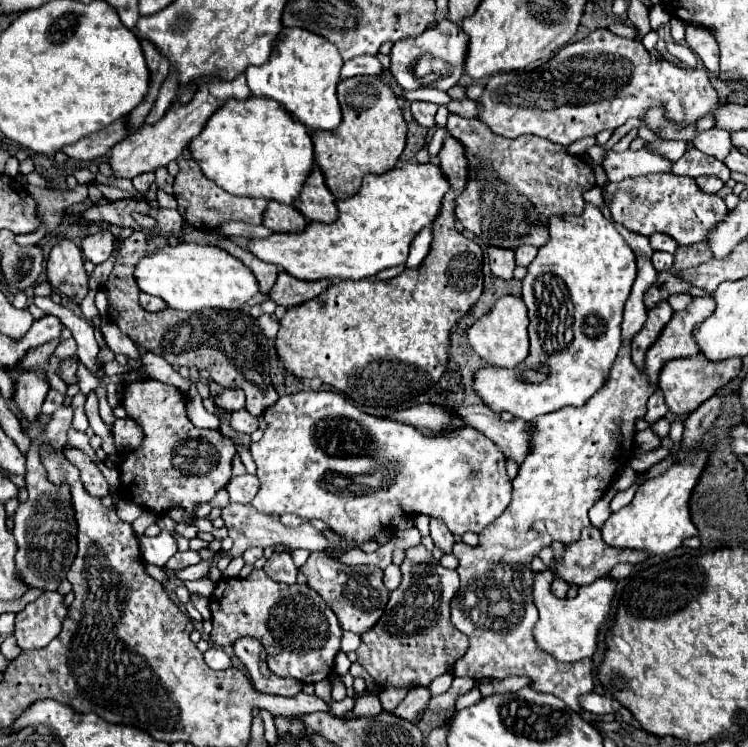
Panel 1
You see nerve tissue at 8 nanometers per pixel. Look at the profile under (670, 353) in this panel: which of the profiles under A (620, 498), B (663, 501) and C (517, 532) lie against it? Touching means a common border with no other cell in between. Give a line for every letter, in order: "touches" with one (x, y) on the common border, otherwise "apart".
A: apart
B: apart
C: touches (647, 379)

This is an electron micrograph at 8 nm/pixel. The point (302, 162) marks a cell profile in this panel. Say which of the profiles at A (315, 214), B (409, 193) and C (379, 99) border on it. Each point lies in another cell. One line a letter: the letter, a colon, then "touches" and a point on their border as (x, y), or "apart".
A: touches (300, 193)
B: touches (292, 232)
C: touches (313, 147)

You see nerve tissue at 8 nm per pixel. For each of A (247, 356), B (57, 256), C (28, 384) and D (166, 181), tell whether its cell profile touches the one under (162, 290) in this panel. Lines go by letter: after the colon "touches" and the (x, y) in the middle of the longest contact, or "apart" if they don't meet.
A: touches (204, 309)
B: apart
C: apart
D: apart

